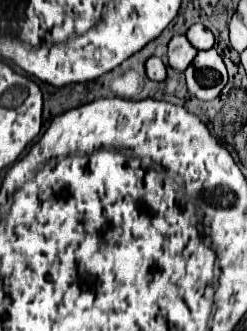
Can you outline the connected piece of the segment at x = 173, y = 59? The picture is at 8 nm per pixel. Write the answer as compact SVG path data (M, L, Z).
M184 34L174 36L174 38L170 40L170 44L168 44L168 64L170 64L174 70L184 72L184 70L190 66L190 62L194 60L196 52L198 52L198 50L188 42L188 38L186 38Z

